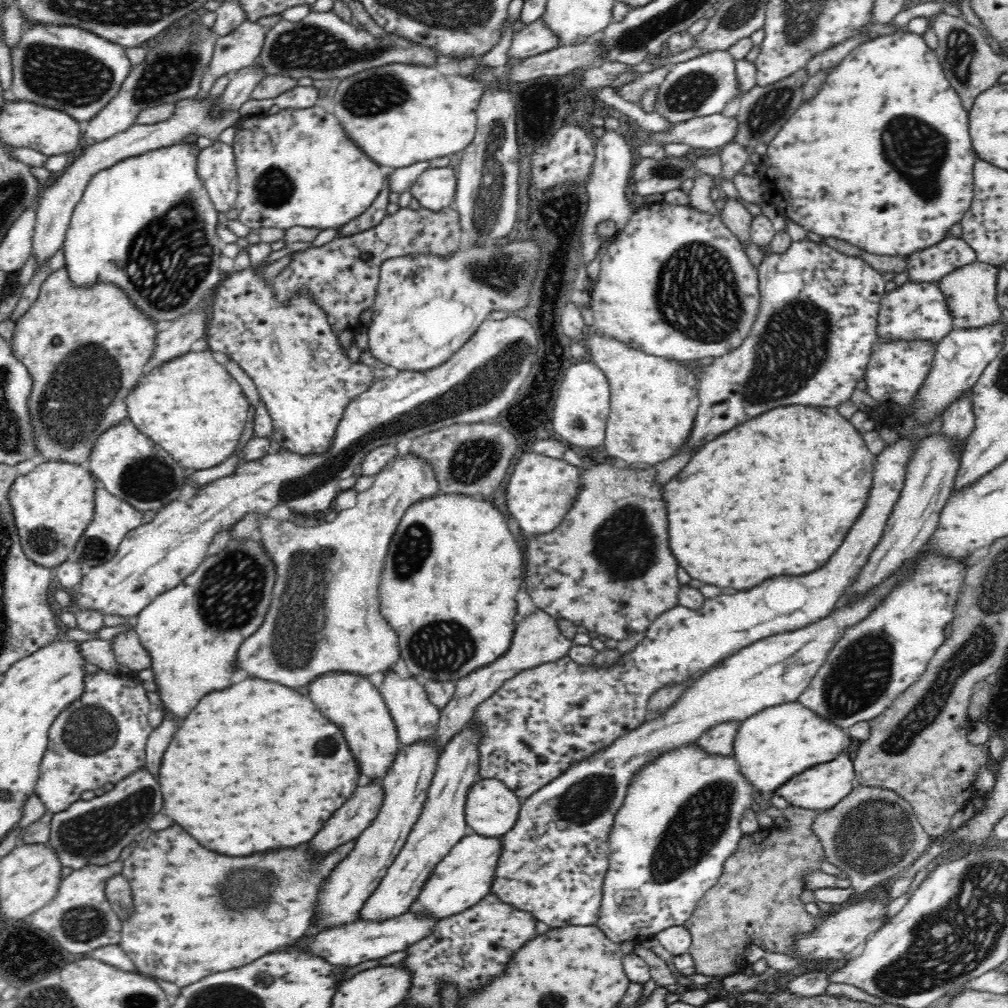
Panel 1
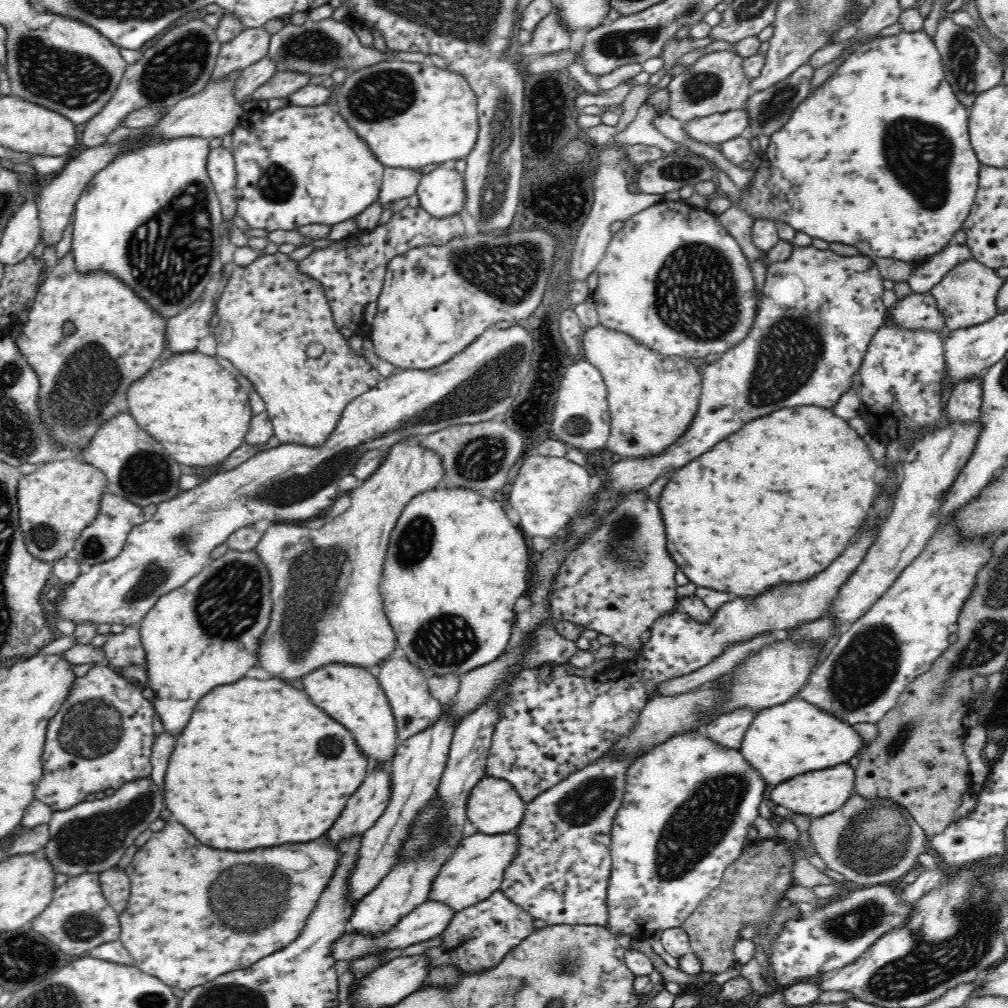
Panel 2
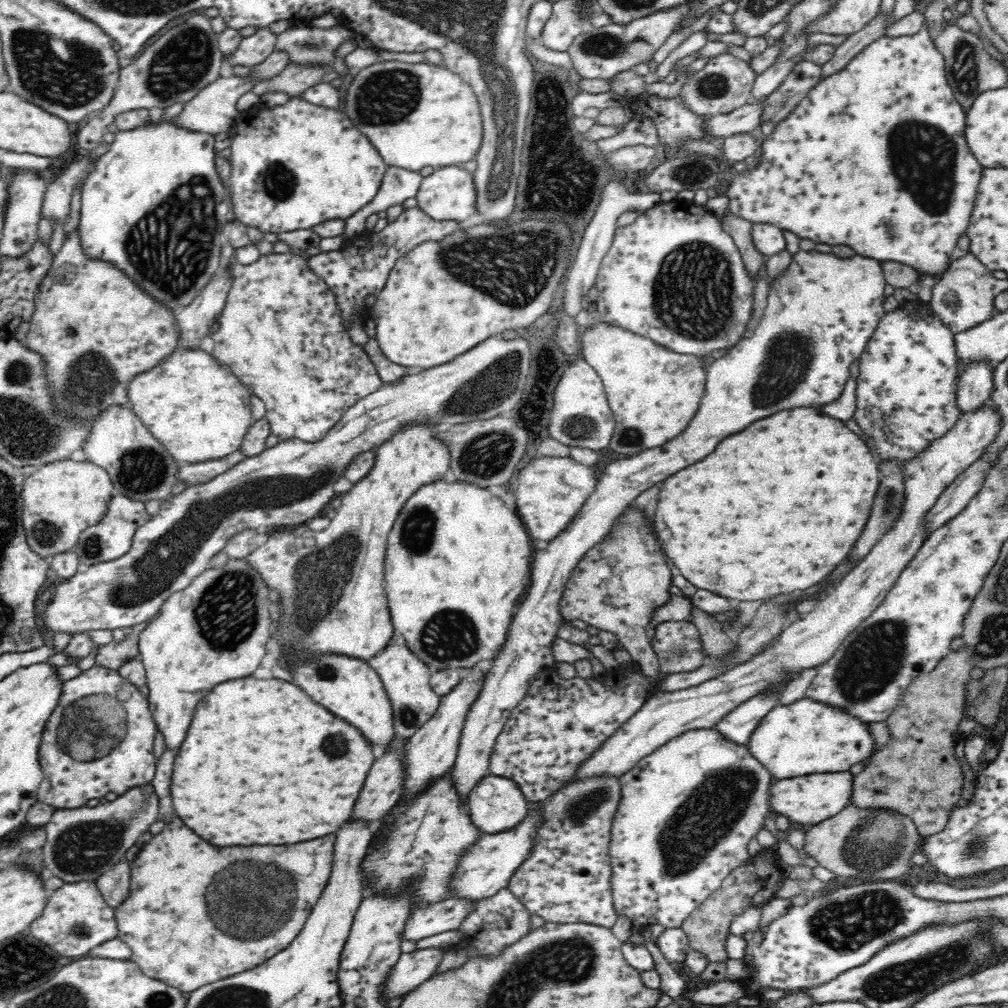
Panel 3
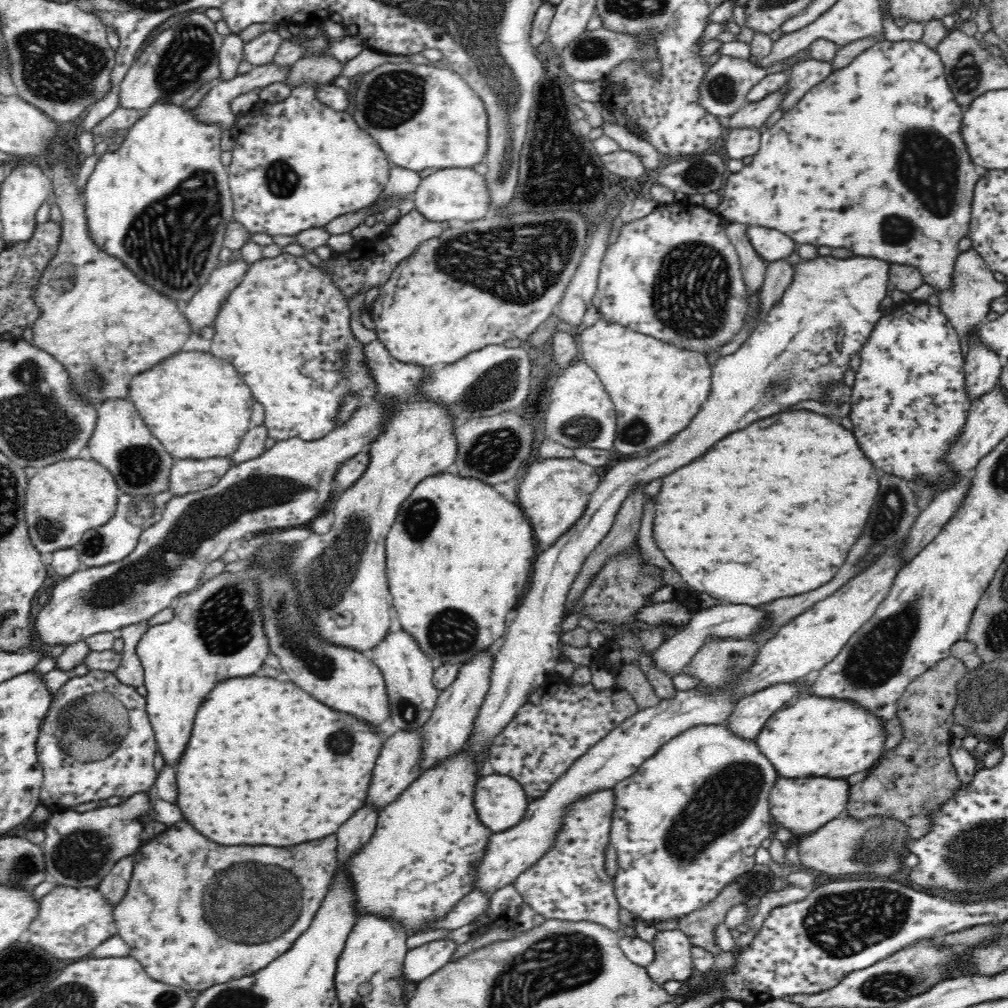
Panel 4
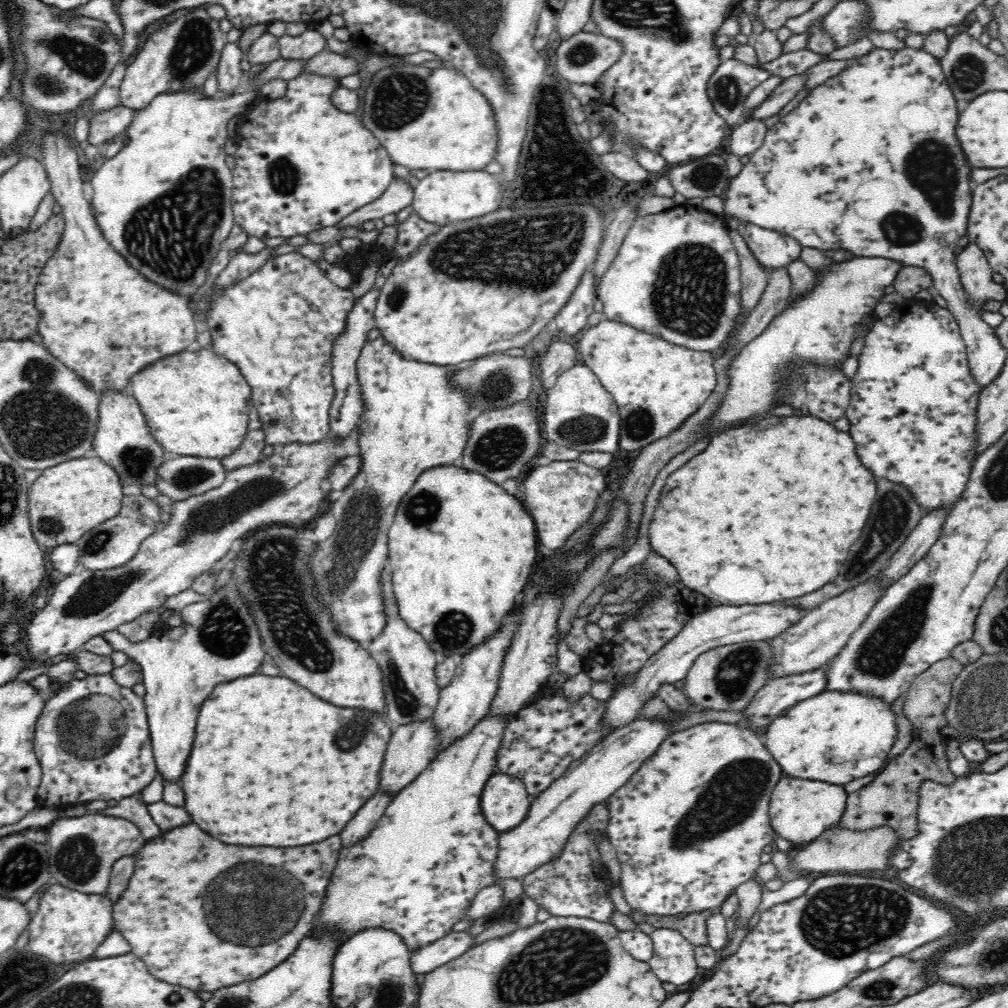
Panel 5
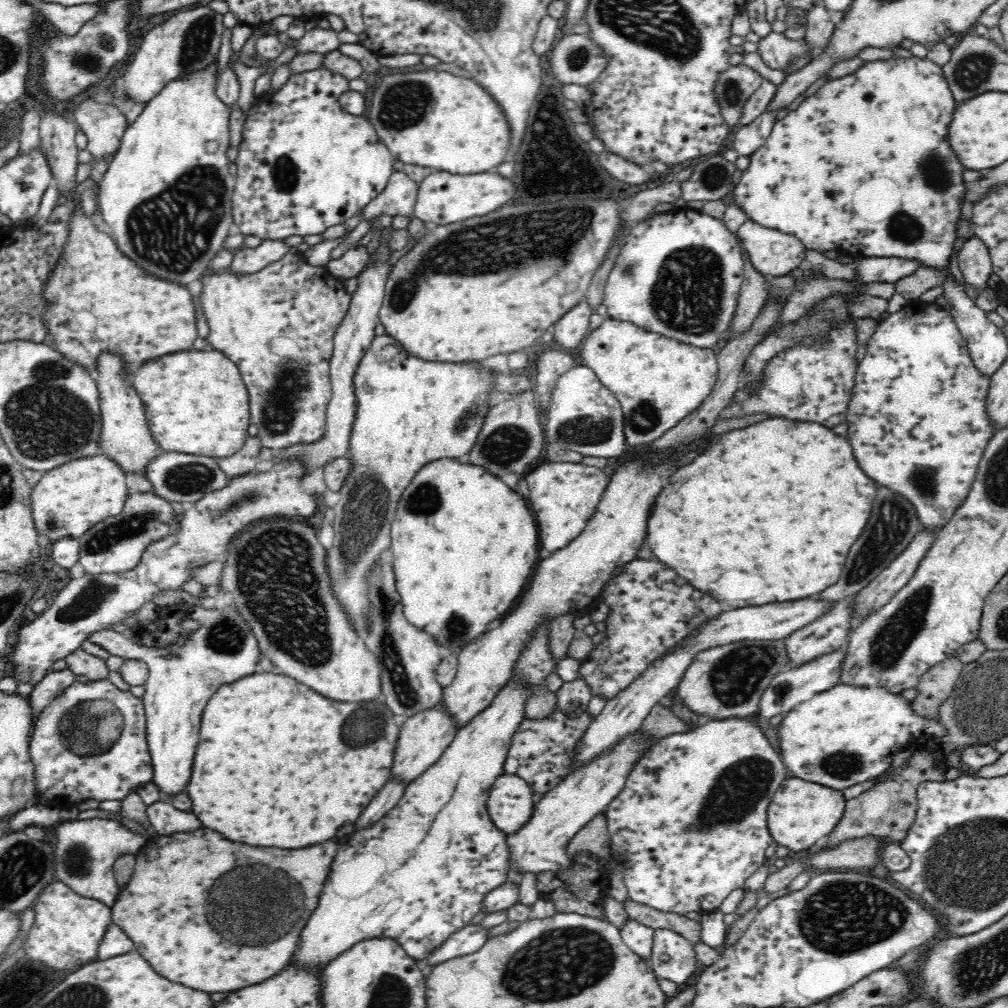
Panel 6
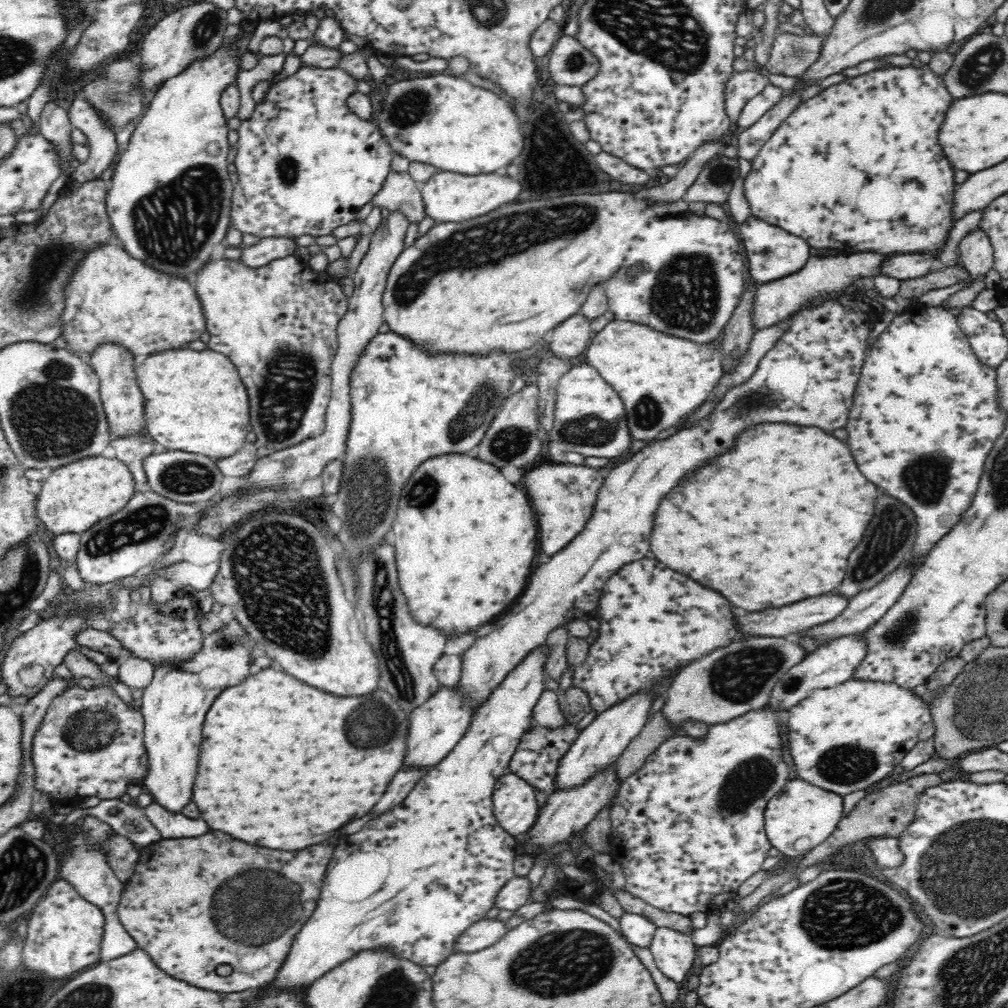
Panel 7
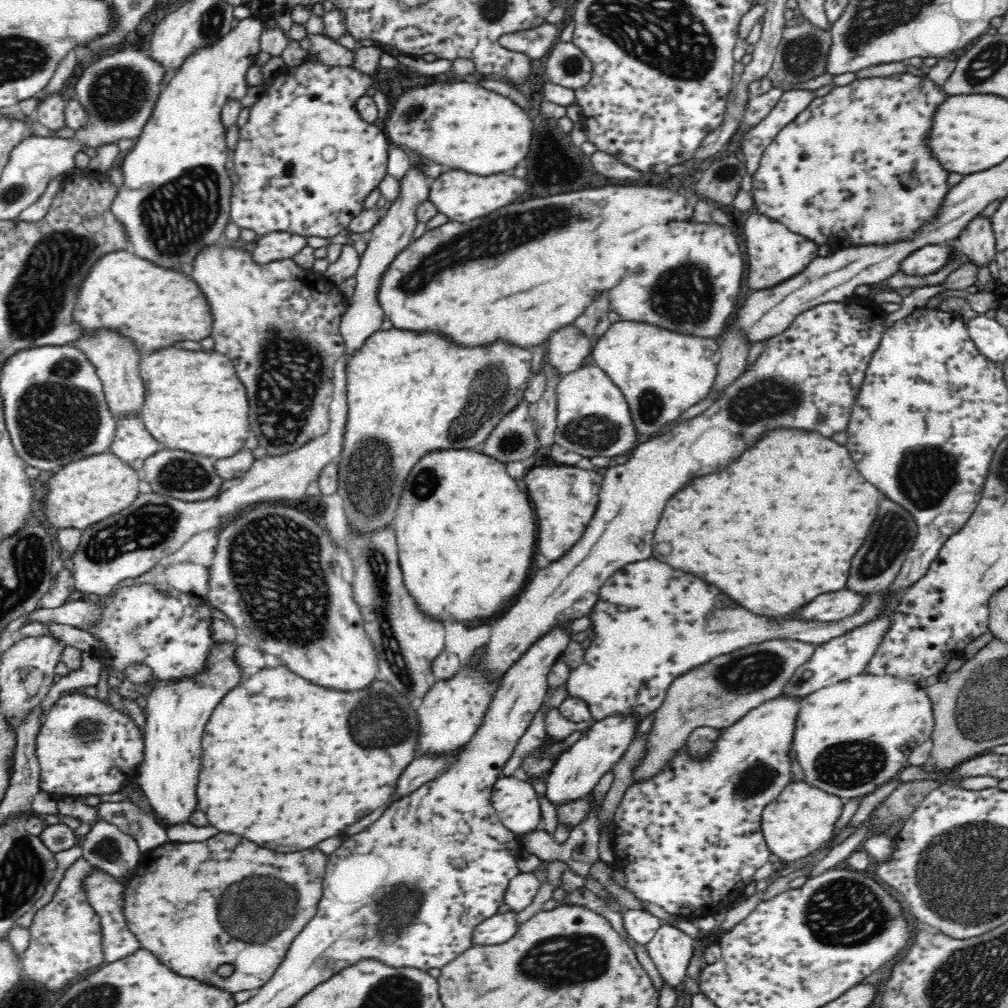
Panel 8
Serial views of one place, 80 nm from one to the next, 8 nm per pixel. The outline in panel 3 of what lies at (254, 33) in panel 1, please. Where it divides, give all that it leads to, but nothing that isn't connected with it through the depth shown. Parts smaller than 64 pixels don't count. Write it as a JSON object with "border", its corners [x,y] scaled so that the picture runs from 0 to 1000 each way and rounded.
{"border":[[[261,27],[252,35],[241,38],[236,45],[236,50],[225,60],[231,66],[248,65],[260,63],[274,48],[276,34]]]}

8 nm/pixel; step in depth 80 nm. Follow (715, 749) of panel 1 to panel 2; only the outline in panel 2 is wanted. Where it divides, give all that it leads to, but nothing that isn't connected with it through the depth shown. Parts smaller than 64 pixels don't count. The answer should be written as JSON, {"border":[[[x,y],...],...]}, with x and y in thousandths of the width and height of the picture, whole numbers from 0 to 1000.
{"border":[[[739,701],[706,713],[701,719],[692,722],[694,728],[701,728],[708,736],[720,742],[735,741],[736,733],[754,705]]]}

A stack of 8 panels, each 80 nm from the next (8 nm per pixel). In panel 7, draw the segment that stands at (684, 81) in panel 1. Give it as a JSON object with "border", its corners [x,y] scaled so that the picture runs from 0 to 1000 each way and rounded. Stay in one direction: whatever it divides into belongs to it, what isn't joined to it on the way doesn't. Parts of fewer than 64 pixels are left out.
{"border":[[[741,69],[730,72],[722,78],[720,85],[720,112],[726,119],[726,125],[731,122],[735,113],[736,105],[744,99],[745,96],[751,95],[758,90],[760,85],[764,85],[760,74],[750,72],[750,70]]]}

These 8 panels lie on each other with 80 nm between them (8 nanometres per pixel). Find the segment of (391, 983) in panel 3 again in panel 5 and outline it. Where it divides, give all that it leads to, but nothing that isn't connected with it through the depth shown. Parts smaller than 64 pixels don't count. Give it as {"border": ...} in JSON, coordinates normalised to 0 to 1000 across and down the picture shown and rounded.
{"border":[[[464,923],[448,924],[440,931],[409,944],[408,957],[411,966],[425,966],[431,960],[454,950],[472,938],[472,932],[473,929]]]}

